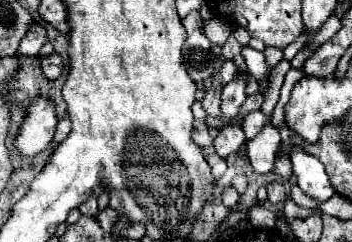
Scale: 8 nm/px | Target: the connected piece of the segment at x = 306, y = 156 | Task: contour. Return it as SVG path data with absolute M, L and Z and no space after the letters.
M293 146L289 156L293 162L293 172L297 174L297 184L307 196L311 196L311 198L317 196L315 200L323 202L335 194L333 186L329 184L329 176L325 172L323 164L319 162L319 158L311 156L309 152L305 152L299 146Z

